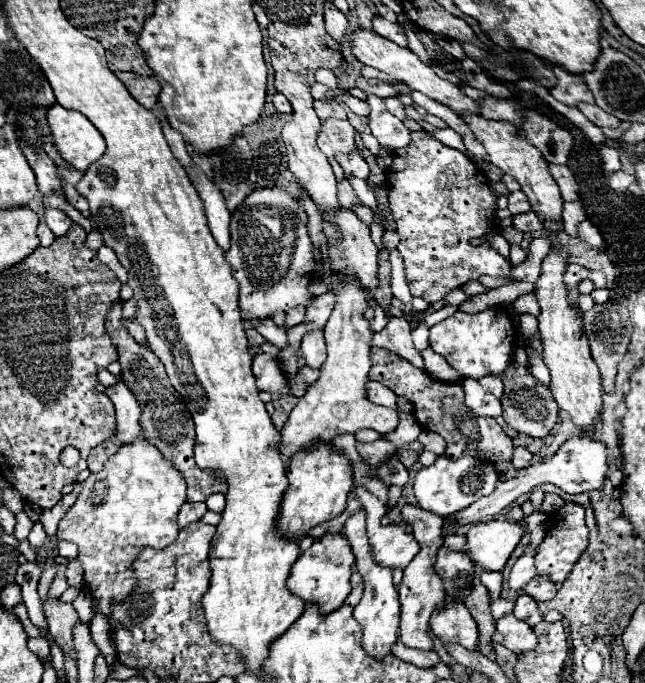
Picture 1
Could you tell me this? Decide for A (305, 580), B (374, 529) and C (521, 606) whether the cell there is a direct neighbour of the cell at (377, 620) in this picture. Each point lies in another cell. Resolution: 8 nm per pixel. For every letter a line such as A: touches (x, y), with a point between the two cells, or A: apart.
A: touches (351, 548)
B: touches (369, 542)
C: apart

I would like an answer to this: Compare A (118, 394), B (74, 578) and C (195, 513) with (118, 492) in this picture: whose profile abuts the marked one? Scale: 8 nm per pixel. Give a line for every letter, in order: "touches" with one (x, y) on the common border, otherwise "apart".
A: touches (131, 442)
B: touches (82, 570)
C: touches (177, 516)

